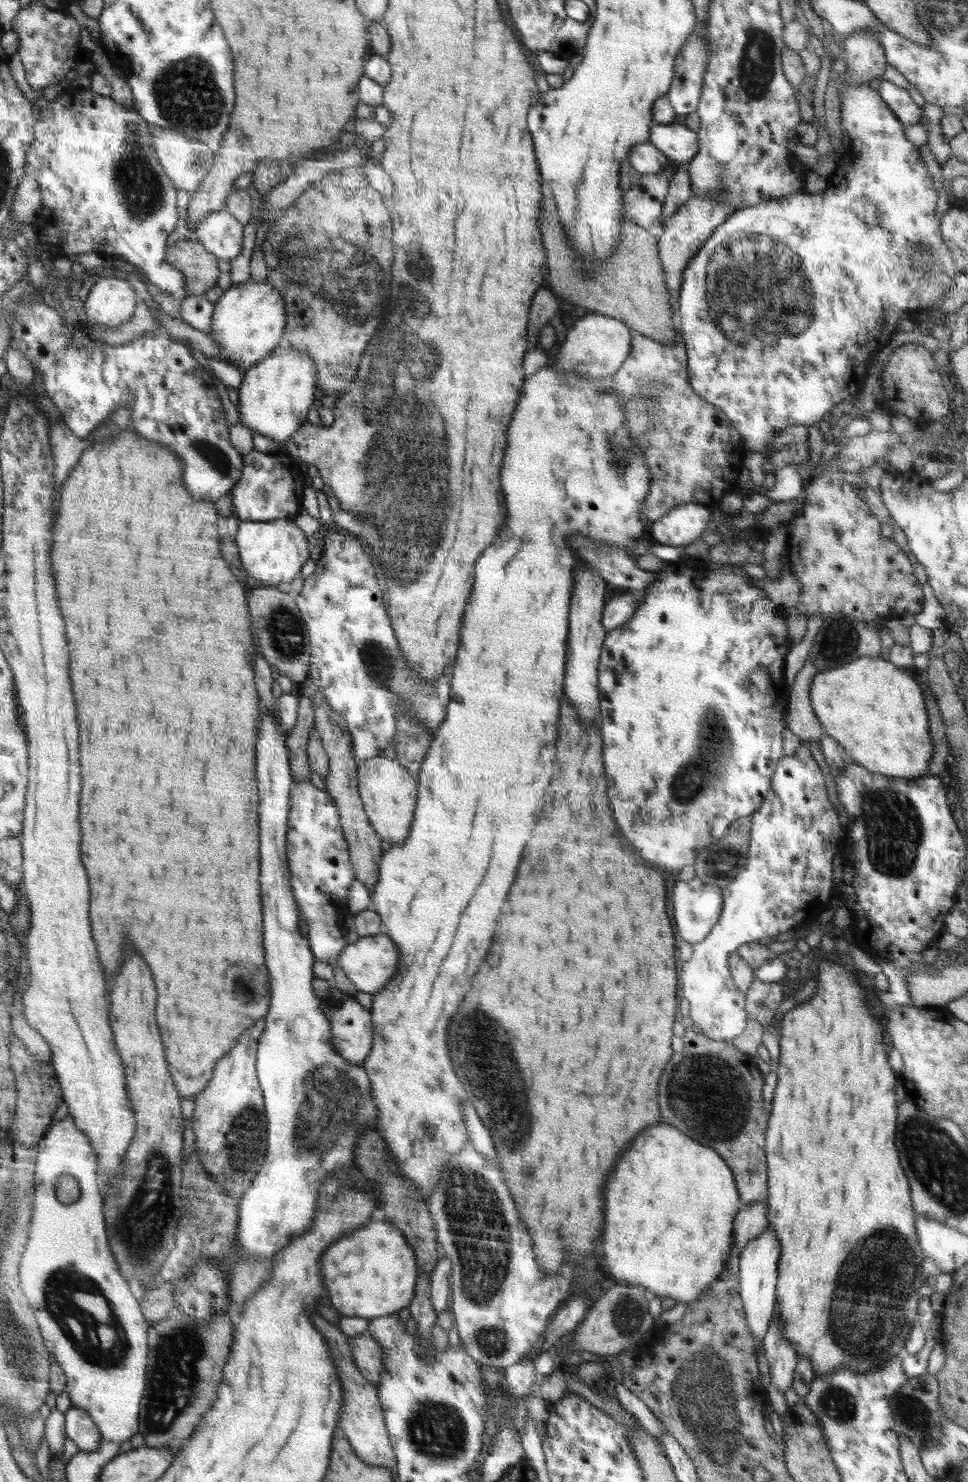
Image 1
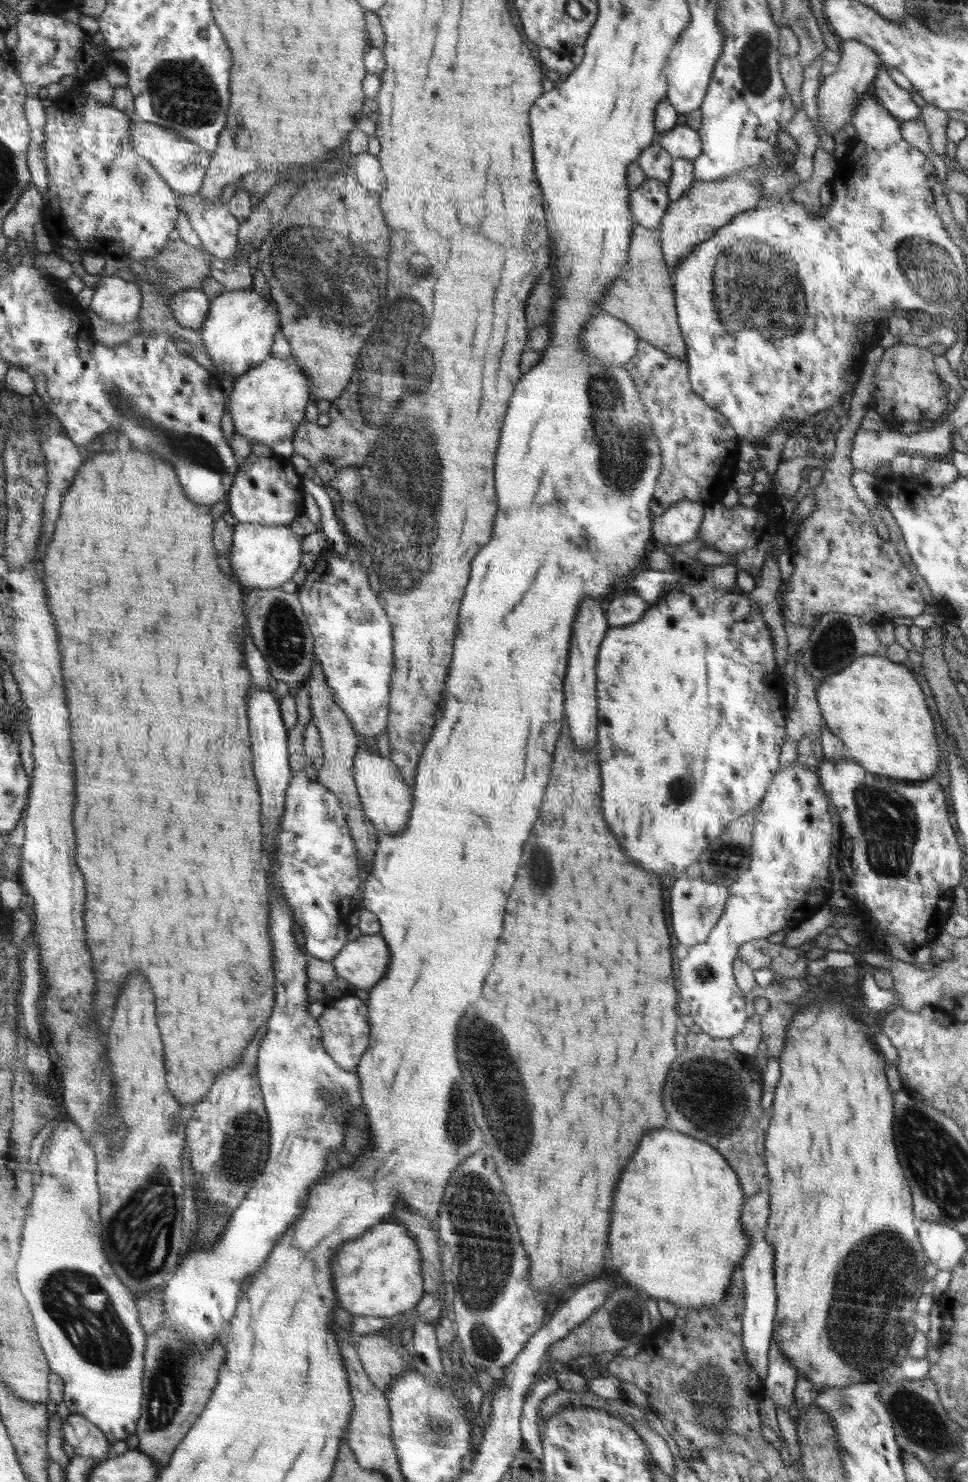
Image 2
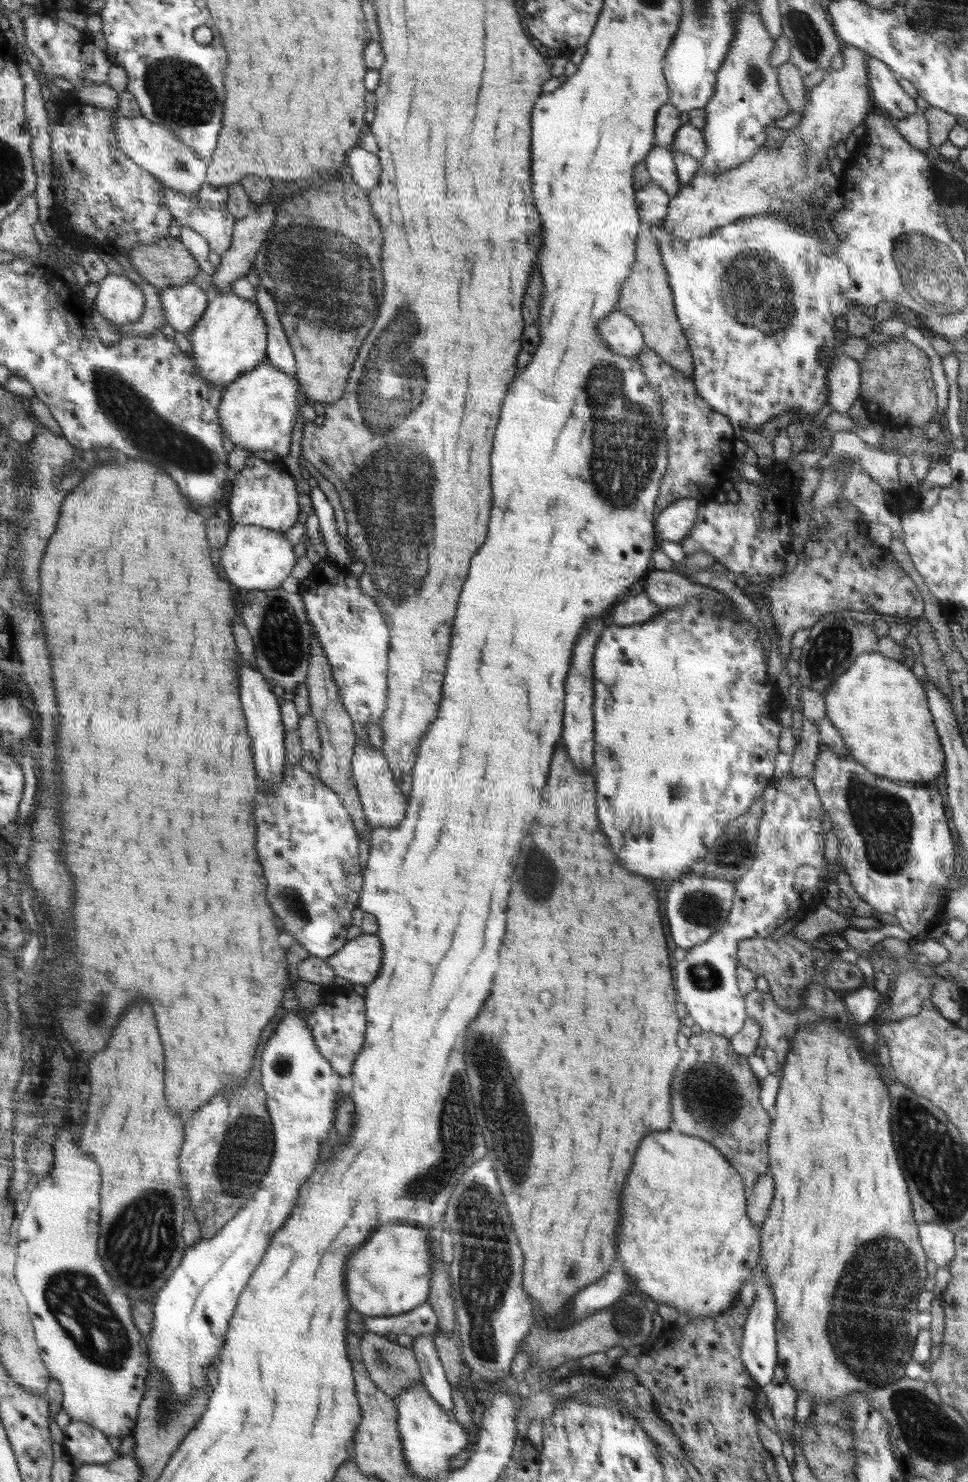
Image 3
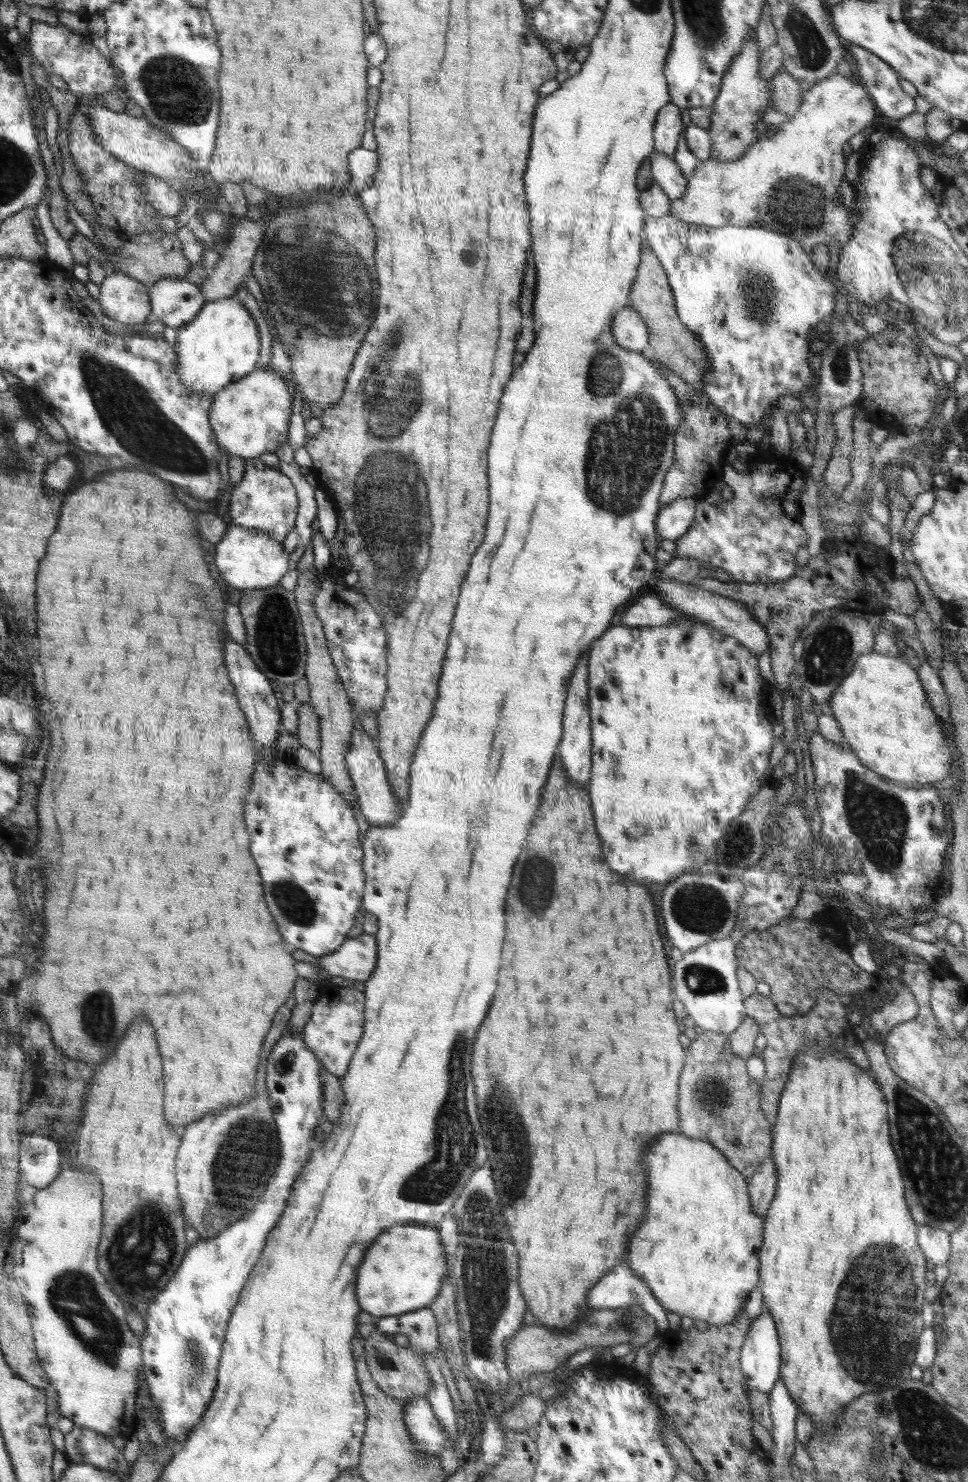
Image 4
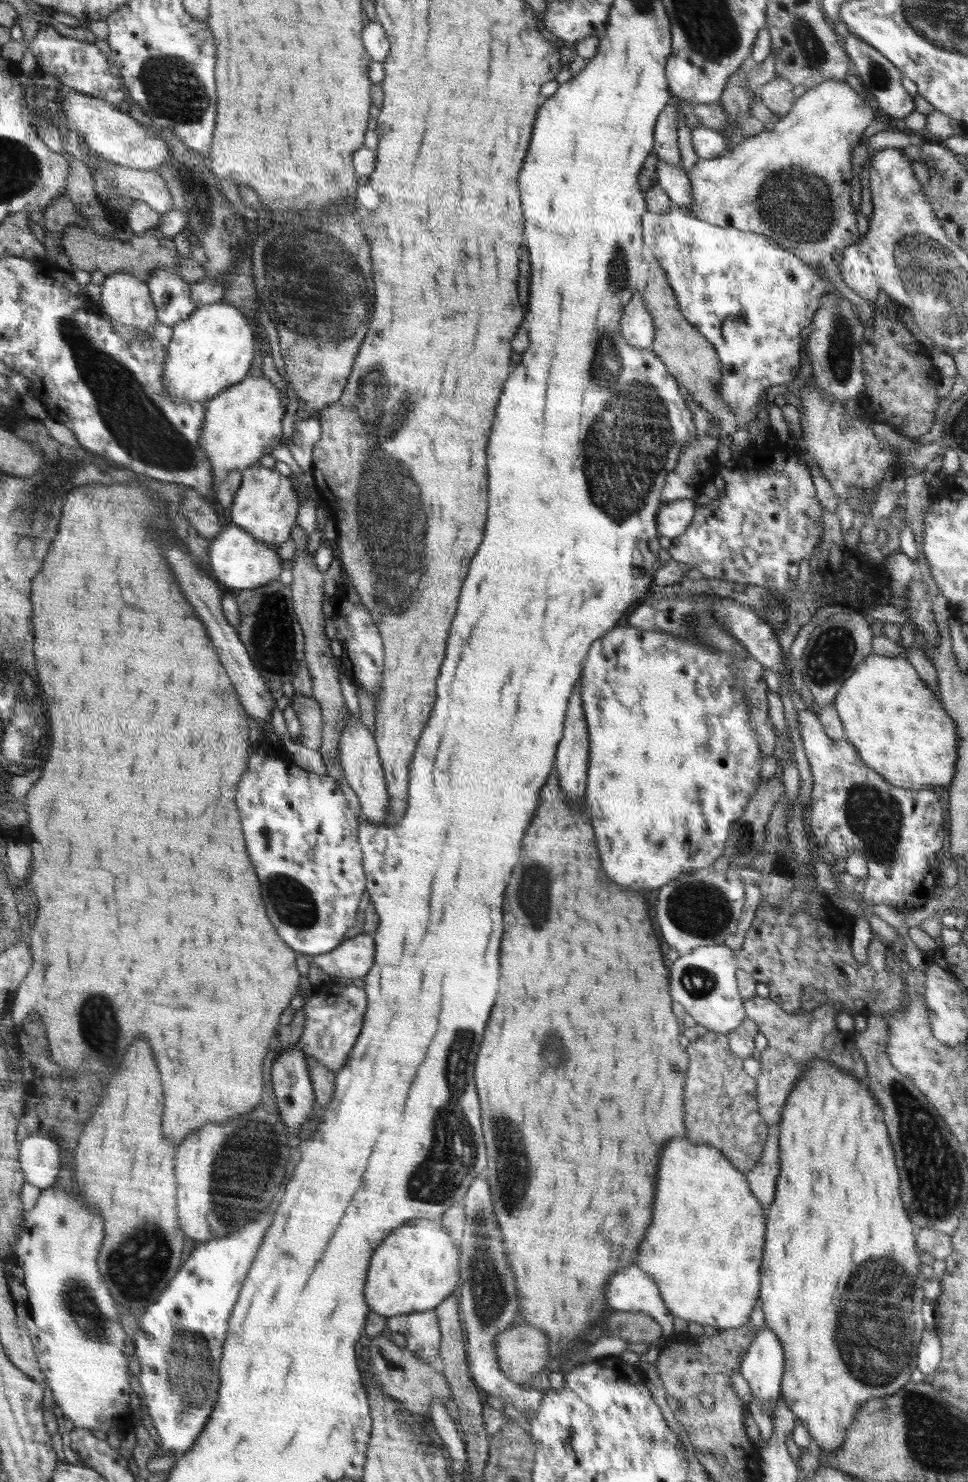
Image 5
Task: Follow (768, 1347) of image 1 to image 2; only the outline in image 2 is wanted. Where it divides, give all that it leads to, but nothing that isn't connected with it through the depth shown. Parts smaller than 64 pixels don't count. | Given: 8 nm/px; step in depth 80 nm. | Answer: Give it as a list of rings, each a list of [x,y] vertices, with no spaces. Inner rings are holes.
[[[772,1340],[767,1355],[768,1376],[763,1382],[764,1391],[774,1400],[776,1409],[780,1407],[788,1413],[795,1397],[797,1370],[785,1359],[775,1340]]]

